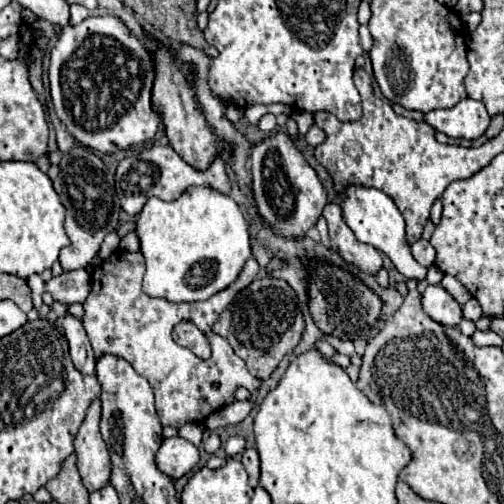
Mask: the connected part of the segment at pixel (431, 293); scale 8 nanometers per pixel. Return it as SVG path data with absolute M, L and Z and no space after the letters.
M428 285L422 295L422 307L430 319L440 325L456 327L462 321L462 309L442 285Z

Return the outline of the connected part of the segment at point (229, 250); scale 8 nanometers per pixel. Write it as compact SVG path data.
M188 187L174 201L148 199L136 221L140 253L146 259L142 291L174 303L204 301L232 285L250 259L250 231L242 209L228 195L208 187Z

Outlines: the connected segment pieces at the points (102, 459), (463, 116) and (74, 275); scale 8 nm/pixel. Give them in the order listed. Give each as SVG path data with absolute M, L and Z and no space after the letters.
M96 399L90 405L86 419L80 425L80 431L74 439L74 451L78 455L78 473L90 493L102 489L110 481L112 473L110 453L98 431L98 423L100 423L100 401Z
M462 99L450 109L434 109L428 111L426 121L440 133L446 133L448 137L464 137L464 139L476 139L484 135L490 115L484 107L484 103L476 99Z
M84 269L66 271L58 277L52 277L46 283L46 291L54 297L54 301L64 305L84 303L90 293L90 275Z

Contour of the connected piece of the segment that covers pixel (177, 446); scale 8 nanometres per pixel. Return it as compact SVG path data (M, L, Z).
M182 437L164 439L156 453L158 469L166 473L170 479L178 479L190 473L198 465L198 461L200 461L198 447Z

